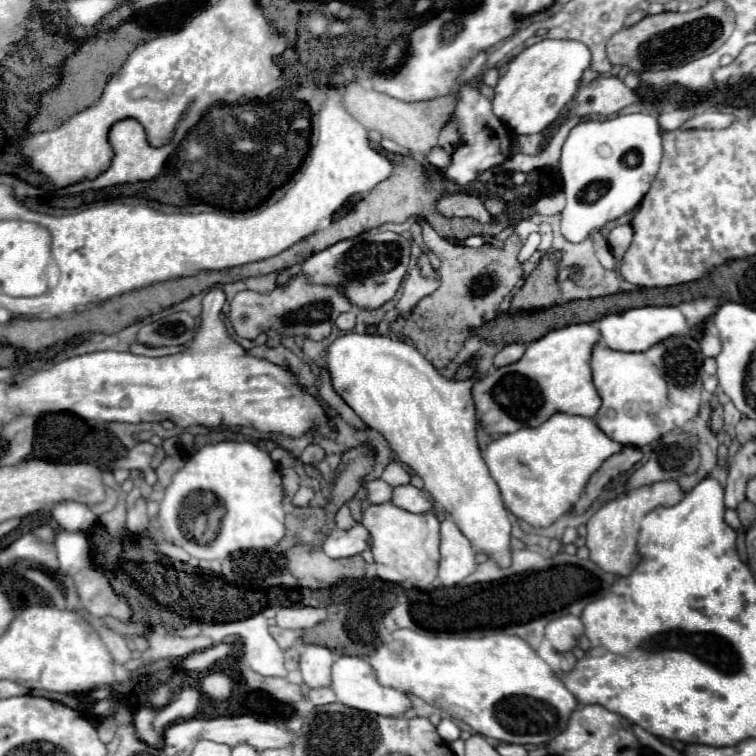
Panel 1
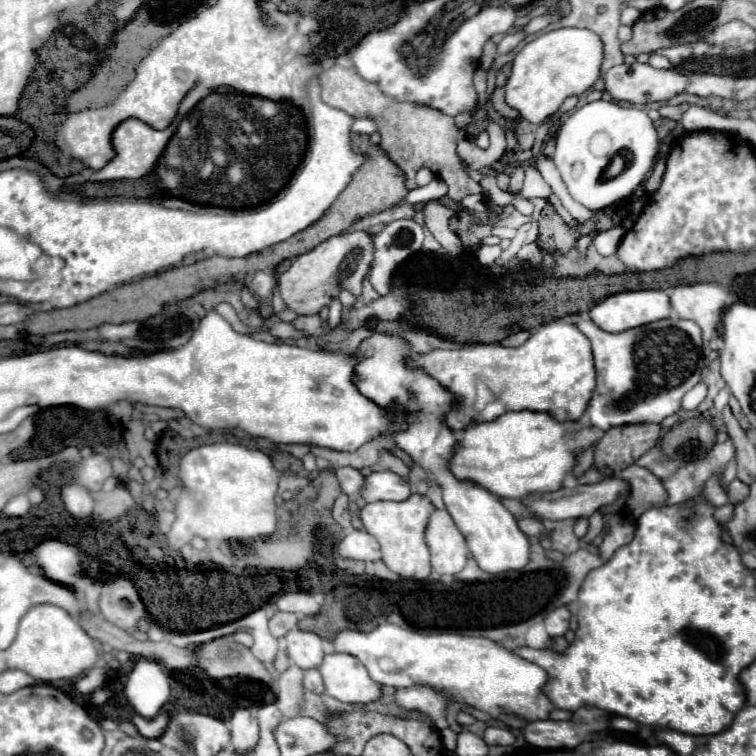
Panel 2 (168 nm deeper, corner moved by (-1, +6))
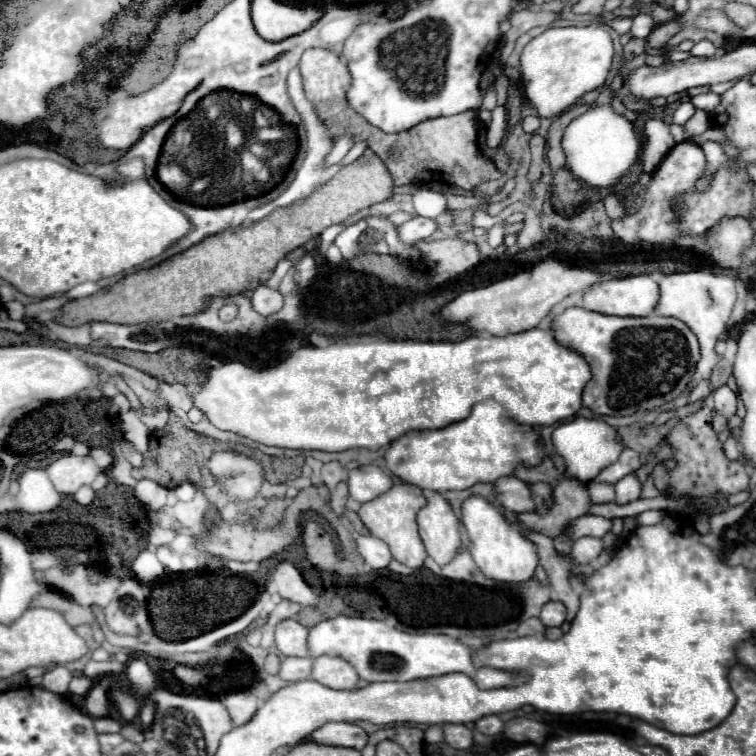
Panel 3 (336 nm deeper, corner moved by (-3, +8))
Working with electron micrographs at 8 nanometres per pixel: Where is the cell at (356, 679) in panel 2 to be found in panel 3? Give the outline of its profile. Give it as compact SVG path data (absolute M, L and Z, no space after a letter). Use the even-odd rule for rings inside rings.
M339 656L315 658L311 678L317 680L319 684L325 684L337 690L353 690L359 686L359 680L361 680L357 676L357 670L347 660L341 660Z

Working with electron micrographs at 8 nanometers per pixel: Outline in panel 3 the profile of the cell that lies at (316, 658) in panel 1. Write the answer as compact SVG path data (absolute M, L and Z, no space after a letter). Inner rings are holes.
M293 618L283 620L283 622L275 628L275 644L277 644L277 650L279 650L283 656L311 658L311 656L309 656L307 638L309 638L309 628L305 628L303 624L299 624L299 622L293 620Z

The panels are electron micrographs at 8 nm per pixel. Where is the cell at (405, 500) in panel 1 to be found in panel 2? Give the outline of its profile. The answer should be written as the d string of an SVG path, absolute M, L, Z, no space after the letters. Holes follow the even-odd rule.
M371 472L365 476L365 484L361 488L361 498L365 502L379 500L403 500L409 498L411 490L407 482L395 472Z

